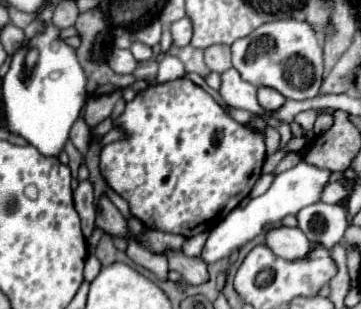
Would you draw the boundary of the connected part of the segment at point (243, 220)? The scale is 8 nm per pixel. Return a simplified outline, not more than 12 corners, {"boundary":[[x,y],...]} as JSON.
{"boundary":[[306,161],[210,231],[200,259],[228,257],[320,201],[330,171]]}

